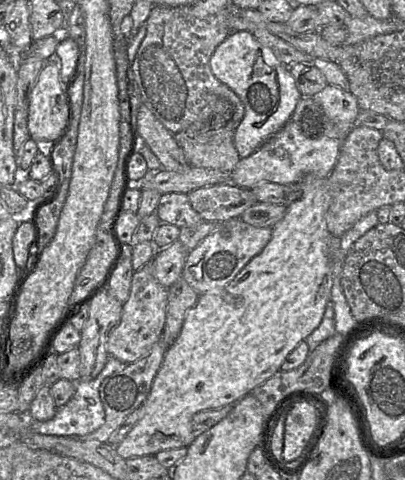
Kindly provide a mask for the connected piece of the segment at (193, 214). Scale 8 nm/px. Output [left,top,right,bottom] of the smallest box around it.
[155,192,206,228]

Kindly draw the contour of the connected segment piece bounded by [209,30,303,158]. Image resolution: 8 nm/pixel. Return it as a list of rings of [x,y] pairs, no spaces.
[[[246,30],[231,32],[216,47],[209,65],[213,75],[230,88],[244,106],[244,116],[234,132],[233,140],[240,158],[248,157],[288,122],[303,96],[289,71],[289,67],[280,62],[271,49],[260,44],[253,34]]]

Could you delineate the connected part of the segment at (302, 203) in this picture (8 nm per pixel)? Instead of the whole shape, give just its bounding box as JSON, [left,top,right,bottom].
[115,175,333,460]

